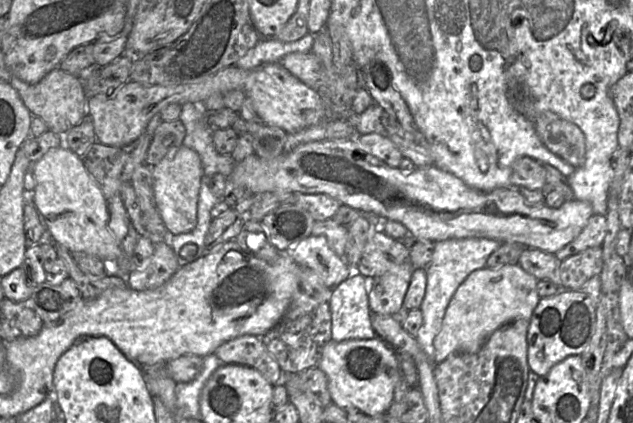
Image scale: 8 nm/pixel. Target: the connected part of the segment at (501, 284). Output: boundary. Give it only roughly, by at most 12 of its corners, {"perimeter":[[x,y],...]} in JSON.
{"perimeter":[[518,264],[473,271],[450,300],[433,363],[530,320],[538,281]]}

